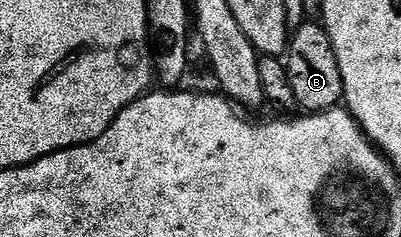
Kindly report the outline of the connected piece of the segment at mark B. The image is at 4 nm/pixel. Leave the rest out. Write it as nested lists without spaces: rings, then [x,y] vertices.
[[[304,21],[300,27],[291,31],[286,51],[286,65],[290,76],[290,88],[301,111],[335,110],[343,103],[342,68],[338,68],[338,56],[334,56],[334,44],[330,44],[330,36],[319,21]]]

